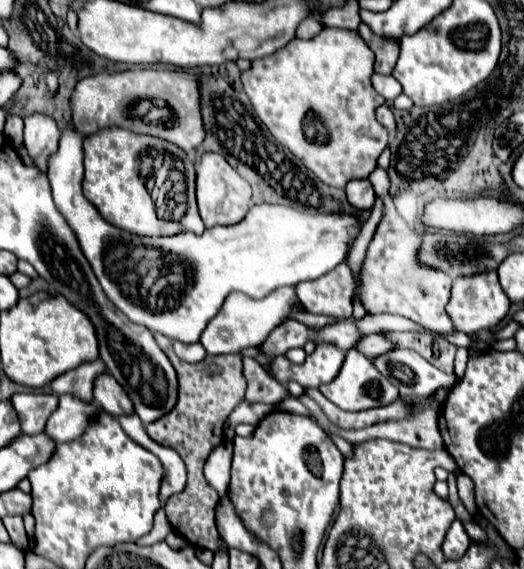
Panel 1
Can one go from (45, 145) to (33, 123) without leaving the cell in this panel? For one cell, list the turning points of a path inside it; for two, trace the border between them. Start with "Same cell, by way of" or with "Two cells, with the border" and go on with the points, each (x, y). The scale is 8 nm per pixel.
Same cell, by way of (42, 136)

